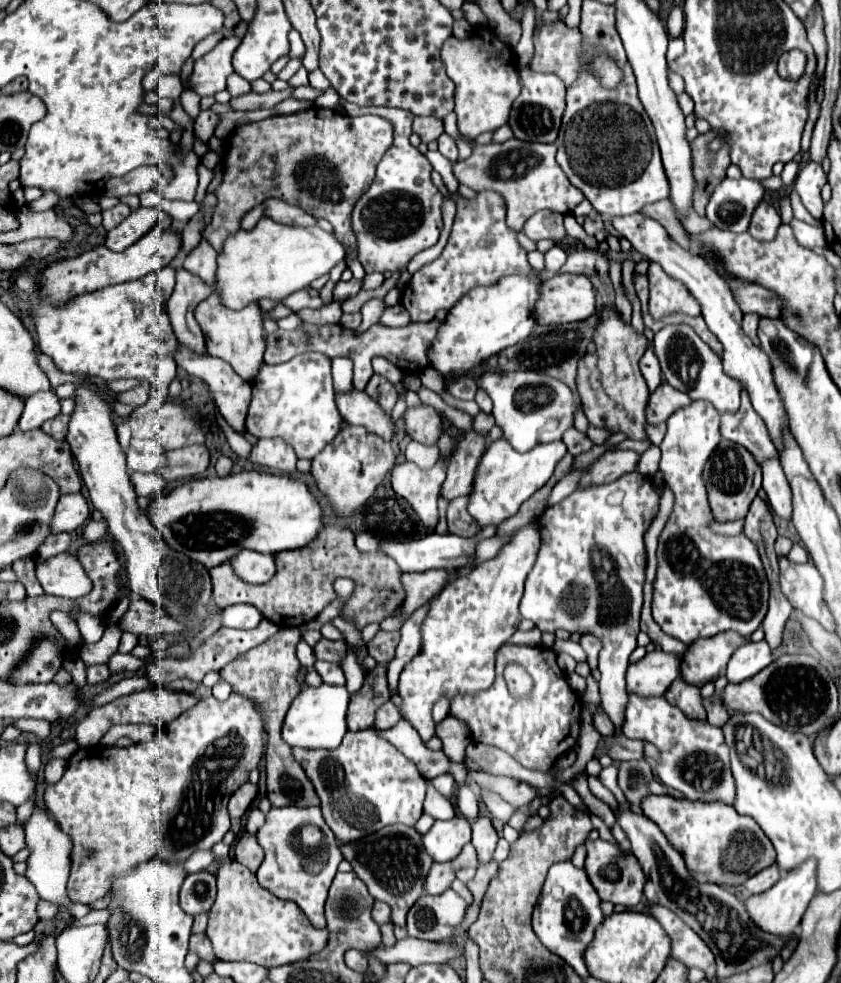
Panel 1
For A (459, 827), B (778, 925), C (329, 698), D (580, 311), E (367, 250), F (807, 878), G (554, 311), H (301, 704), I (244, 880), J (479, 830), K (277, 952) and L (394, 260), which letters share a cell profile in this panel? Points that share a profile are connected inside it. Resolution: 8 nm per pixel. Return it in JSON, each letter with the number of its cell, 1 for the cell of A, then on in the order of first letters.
{"A":1,"B":2,"C":3,"D":4,"E":5,"F":2,"G":4,"H":3,"I":6,"J":7,"K":6,"L":5}

